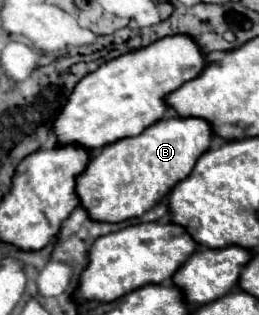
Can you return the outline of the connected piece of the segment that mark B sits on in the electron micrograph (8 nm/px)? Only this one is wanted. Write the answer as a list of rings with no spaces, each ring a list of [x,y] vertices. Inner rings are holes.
[[[165,117],[141,135],[115,141],[101,151],[95,151],[85,173],[77,177],[77,195],[81,205],[95,221],[119,223],[141,217],[153,209],[167,193],[195,167],[195,161],[209,149],[213,139],[211,123],[199,117]]]

